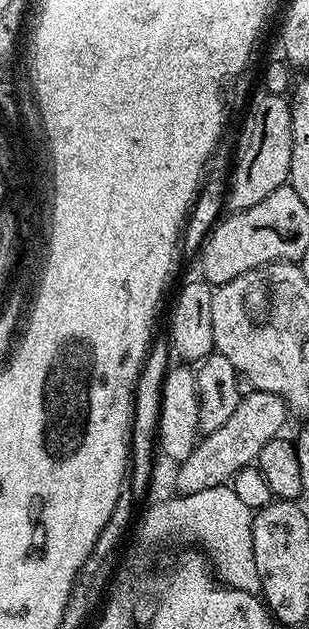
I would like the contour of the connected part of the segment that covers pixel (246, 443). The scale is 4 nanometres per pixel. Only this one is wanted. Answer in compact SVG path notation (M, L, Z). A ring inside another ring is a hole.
M258 389L247 391L240 398L232 415L228 417L228 422L224 422L220 430L205 433L195 443L188 458L184 458L177 465L178 473L174 476L177 491L187 496L233 481L238 471L251 465L267 442L281 433L279 431L286 416L288 417L287 406L278 395L270 395L267 391Z

